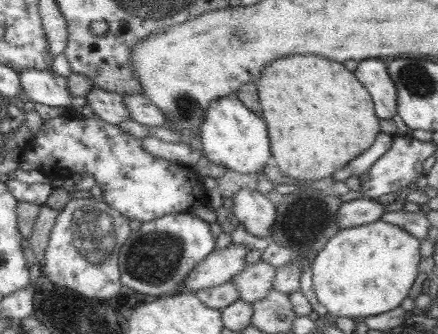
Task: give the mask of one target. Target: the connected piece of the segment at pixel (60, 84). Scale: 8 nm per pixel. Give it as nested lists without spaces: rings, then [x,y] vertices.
[[[25,69],[18,75],[30,104],[37,102],[49,107],[71,107],[73,95],[67,89],[67,77],[58,75],[52,70],[37,69]]]

